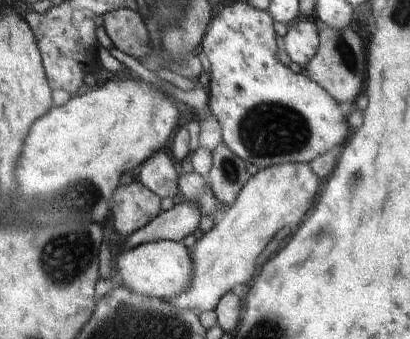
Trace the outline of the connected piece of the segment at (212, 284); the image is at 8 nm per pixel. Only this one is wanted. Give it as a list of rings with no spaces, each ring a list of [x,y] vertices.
[[[309,163],[280,164],[264,168],[249,177],[236,200],[225,211],[223,219],[209,232],[197,238],[196,249],[192,251],[196,266],[192,286],[174,298],[165,298],[166,302],[174,306],[176,312],[216,311],[226,293],[232,291],[234,286],[244,284],[252,278],[254,260],[274,238],[274,234],[284,226],[296,229],[296,224],[310,210],[318,194],[318,184],[318,175],[314,174]]]

